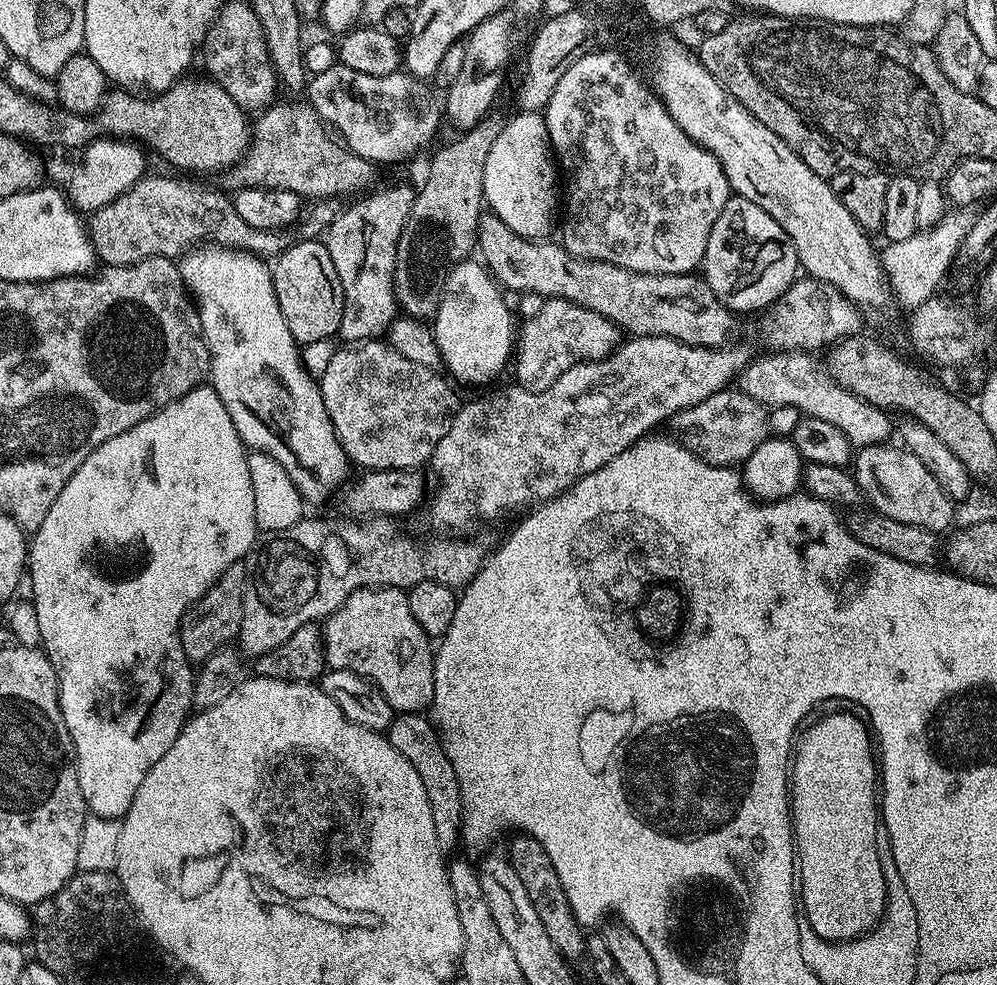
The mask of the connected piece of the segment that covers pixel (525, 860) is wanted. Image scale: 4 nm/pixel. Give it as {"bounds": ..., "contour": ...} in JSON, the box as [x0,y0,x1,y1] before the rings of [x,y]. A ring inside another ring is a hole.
{"bounds":[506,834,586,961],"contour":[[[527,834],[513,836],[516,837],[509,842],[506,849],[508,861],[518,873],[518,879],[526,885],[526,895],[530,897],[530,902],[547,936],[550,937],[550,942],[554,942],[554,946],[564,955],[565,960],[583,961],[586,956],[586,932],[574,918],[574,910],[570,910],[570,902],[566,902],[566,890],[562,890],[562,882],[558,879],[558,873],[554,871],[554,862],[550,854],[546,854],[544,844],[538,842],[535,836]]]}

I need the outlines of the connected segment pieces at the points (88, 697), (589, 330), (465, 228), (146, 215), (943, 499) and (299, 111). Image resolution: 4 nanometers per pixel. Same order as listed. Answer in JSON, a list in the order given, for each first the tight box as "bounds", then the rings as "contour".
[{"bounds":[26,386,258,820],"contour":[[[211,386],[195,388],[150,418],[138,422],[138,426],[118,434],[118,438],[102,442],[102,446],[98,446],[98,450],[94,450],[94,454],[90,454],[90,458],[78,466],[70,482],[62,486],[62,494],[58,494],[54,506],[50,506],[50,514],[46,514],[39,530],[31,533],[26,569],[30,580],[32,576],[30,601],[38,614],[42,650],[56,671],[62,718],[70,730],[72,750],[76,757],[78,786],[82,790],[87,811],[93,816],[111,820],[123,818],[130,810],[134,794],[138,794],[138,786],[142,786],[142,778],[146,778],[150,766],[154,766],[154,762],[158,762],[158,758],[162,758],[162,754],[174,746],[174,738],[178,738],[190,719],[194,708],[192,691],[196,682],[193,661],[188,659],[186,650],[182,650],[180,624],[189,608],[204,597],[206,590],[210,590],[218,578],[222,578],[224,571],[241,563],[251,553],[258,539],[254,486],[250,482],[248,458],[249,453],[240,441],[238,430],[234,430],[234,422],[230,422],[230,414],[226,414],[226,406],[222,406],[222,398],[218,398],[216,389]]]},{"bounds":[514,300,622,392],"contour":[[[549,300],[539,311],[537,317],[530,317],[523,321],[524,329],[519,329],[518,343],[514,348],[514,368],[516,364],[515,383],[531,392],[546,390],[559,376],[566,374],[576,364],[583,364],[586,360],[600,360],[608,356],[622,343],[622,330],[602,314],[594,314],[594,310],[586,310],[569,300]]]},{"bounds":[396,118,502,321],"contour":[[[485,118],[480,123],[467,129],[457,140],[444,144],[432,156],[428,164],[428,177],[424,185],[419,185],[414,206],[410,210],[410,218],[406,218],[406,226],[402,230],[402,238],[398,242],[396,255],[396,303],[399,311],[405,316],[413,316],[415,320],[427,321],[435,317],[438,306],[442,302],[444,287],[448,274],[455,264],[467,260],[473,255],[476,243],[476,227],[480,224],[482,209],[485,207],[484,175],[486,174],[486,158],[494,147],[502,127],[501,121]]]},{"bounds":[88,174,290,265],"contour":[[[145,174],[126,190],[126,194],[91,213],[88,234],[92,237],[97,257],[105,265],[136,264],[151,256],[179,258],[189,248],[205,242],[223,244],[225,248],[241,248],[243,252],[253,252],[261,258],[275,258],[288,249],[290,237],[287,231],[250,226],[250,222],[245,222],[238,214],[233,197],[219,187],[207,188],[196,178],[152,175]]]},{"bounds":[854,442,954,534],"contour":[[[892,442],[866,445],[855,453],[855,464],[854,475],[863,499],[869,500],[872,503],[869,505],[886,518],[922,526],[937,534],[943,533],[943,528],[951,522],[954,501],[938,486],[938,478],[934,478],[907,448]]]},{"bounds":[222,102,377,201],"contour":[[[304,102],[301,104],[280,103],[273,103],[263,109],[257,115],[260,116],[257,120],[255,117],[254,131],[251,133],[244,159],[223,173],[222,179],[224,179],[225,185],[223,184],[223,187],[225,189],[277,188],[278,190],[290,190],[302,198],[312,196],[313,201],[318,201],[327,198],[341,198],[340,196],[348,196],[351,192],[364,194],[375,185],[372,183],[376,180],[377,165],[373,164],[371,160],[354,154],[341,143],[311,106]]]}]

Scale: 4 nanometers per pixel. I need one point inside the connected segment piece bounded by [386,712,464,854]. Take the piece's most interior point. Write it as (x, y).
(415, 737)

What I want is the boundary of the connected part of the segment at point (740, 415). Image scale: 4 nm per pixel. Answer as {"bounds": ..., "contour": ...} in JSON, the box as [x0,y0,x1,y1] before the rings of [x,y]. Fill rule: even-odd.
{"bounds":[670,386,769,468],"contour":[[[729,386],[720,392],[710,394],[710,398],[698,402],[692,408],[677,412],[670,421],[670,427],[671,435],[685,448],[689,448],[695,456],[719,468],[731,468],[743,465],[744,461],[750,458],[750,454],[754,454],[754,450],[758,450],[758,446],[762,446],[762,442],[769,439],[769,409],[754,398],[748,397],[739,387]]]}

